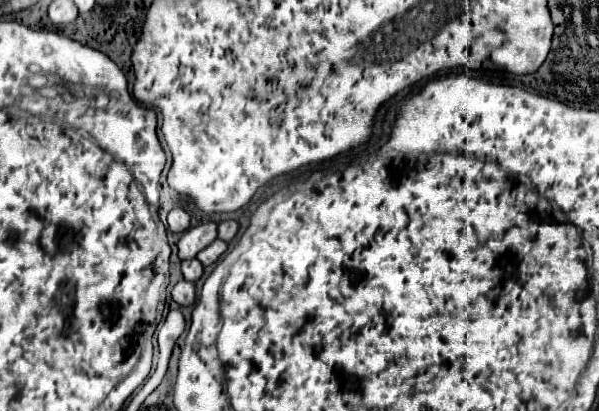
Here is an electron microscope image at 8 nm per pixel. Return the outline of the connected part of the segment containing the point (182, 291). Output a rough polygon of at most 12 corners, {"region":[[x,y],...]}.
{"region":[[181,279],[171,297],[177,305],[193,305],[195,285]]}

